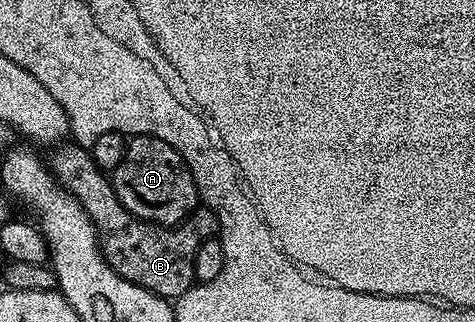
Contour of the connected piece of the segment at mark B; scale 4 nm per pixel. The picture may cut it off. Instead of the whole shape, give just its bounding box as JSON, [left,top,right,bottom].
[51,145,218,301]

